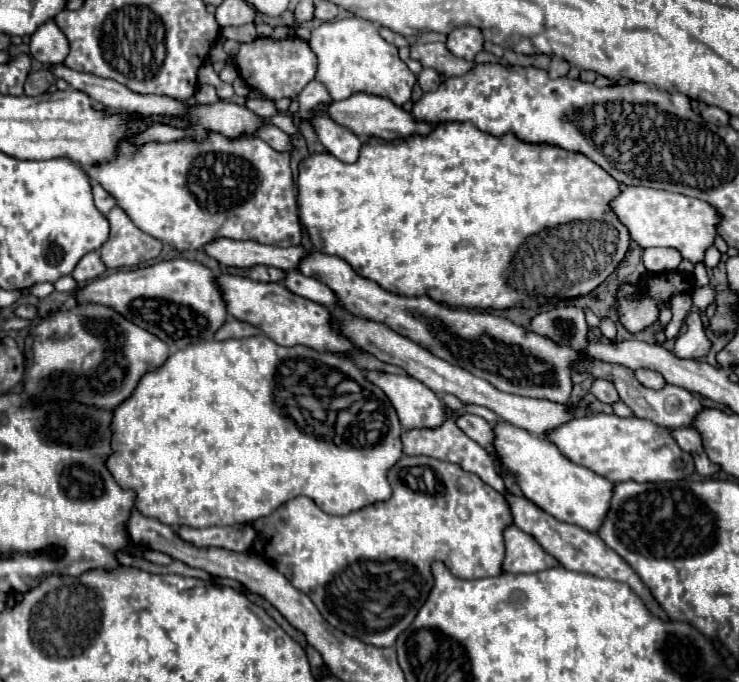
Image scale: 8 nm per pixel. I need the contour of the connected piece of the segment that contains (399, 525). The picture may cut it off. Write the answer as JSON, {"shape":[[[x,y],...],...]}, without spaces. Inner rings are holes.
{"shape":[[[405,454],[389,470],[389,478],[393,488],[393,496],[389,500],[365,506],[347,516],[325,514],[311,498],[297,496],[277,508],[273,514],[255,522],[255,530],[259,532],[253,546],[255,554],[271,558],[271,566],[279,568],[279,572],[297,590],[305,592],[331,626],[373,646],[393,646],[397,636],[415,620],[419,608],[425,604],[433,588],[431,564],[435,560],[445,562],[455,576],[463,576],[467,580],[503,574],[503,532],[513,524],[511,506],[505,496],[495,492],[489,484],[483,484],[483,480],[479,480],[479,476],[473,472],[459,468],[459,464],[429,456]],[[413,466],[429,466],[443,484],[445,492],[433,496],[421,492],[419,488],[411,488],[405,478],[405,468]]]}

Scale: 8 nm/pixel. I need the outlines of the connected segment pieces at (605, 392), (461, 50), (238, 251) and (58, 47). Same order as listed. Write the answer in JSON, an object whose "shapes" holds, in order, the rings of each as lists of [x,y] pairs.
{"shapes":[[[[593,378],[591,392],[595,394],[597,400],[601,400],[601,402],[605,402],[605,404],[613,404],[613,402],[619,400],[615,386],[613,386],[609,380],[605,380],[605,378]]],[[[471,26],[457,28],[447,38],[449,52],[463,60],[473,60],[483,50],[483,44],[485,44],[483,34],[479,32],[479,28],[471,28]]],[[[219,238],[219,240],[207,242],[203,246],[203,252],[215,258],[223,266],[253,268],[257,264],[263,264],[263,266],[275,266],[283,270],[297,268],[301,256],[305,256],[305,250],[301,246],[279,248],[279,246],[259,244],[255,240],[239,242],[231,238]]],[[[51,20],[47,24],[43,24],[33,36],[31,36],[31,56],[47,66],[53,64],[63,64],[67,52],[69,52],[69,44],[67,44],[67,36],[63,36],[63,32],[59,30],[59,26]]]]}

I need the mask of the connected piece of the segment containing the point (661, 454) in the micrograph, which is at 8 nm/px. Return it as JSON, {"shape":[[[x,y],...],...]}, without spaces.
{"shape":[[[593,414],[577,416],[567,424],[547,432],[545,436],[553,442],[559,452],[571,462],[593,470],[599,476],[605,476],[613,484],[619,482],[667,482],[683,480],[695,472],[691,454],[679,450],[675,440],[671,440],[669,430],[661,428],[649,420],[641,418],[619,418],[615,414]]]}

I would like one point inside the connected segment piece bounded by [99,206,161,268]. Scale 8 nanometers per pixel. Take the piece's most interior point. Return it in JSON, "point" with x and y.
{"point":[126,246]}

